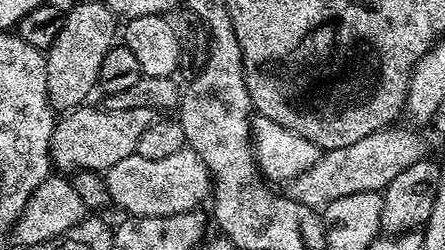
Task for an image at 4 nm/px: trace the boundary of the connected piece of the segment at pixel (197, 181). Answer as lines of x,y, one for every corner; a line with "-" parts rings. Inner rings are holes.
187,146
174,152
171,156
166,156
163,160
147,159
138,153
131,154
112,165
106,172
106,177
113,205
126,210
124,212
133,217
163,218
166,215
184,214
186,211
201,207
201,203
207,196
209,199
212,192
211,174
208,171
208,166

